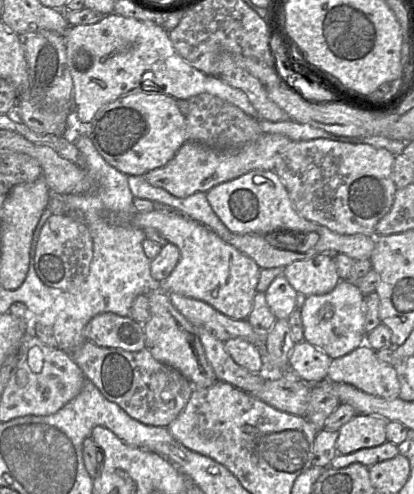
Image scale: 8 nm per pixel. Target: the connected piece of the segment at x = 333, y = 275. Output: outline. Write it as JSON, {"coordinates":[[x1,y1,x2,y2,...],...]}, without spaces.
{"coordinates":[[317,254,286,266,283,275,291,286,305,296,331,292,341,281,335,254]]}

